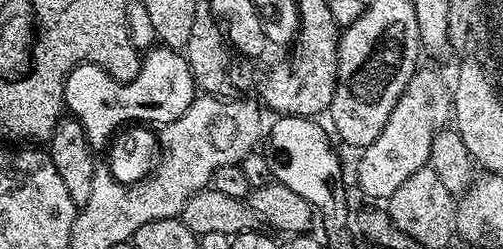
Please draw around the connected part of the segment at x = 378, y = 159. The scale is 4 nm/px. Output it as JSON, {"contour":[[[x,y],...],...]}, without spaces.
{"contour":[[[419,67],[404,87],[384,131],[376,135],[376,143],[361,150],[358,161],[358,185],[366,197],[387,199],[404,183],[404,179],[416,175],[416,171],[427,168],[432,139],[439,127],[445,126],[452,117],[452,89],[434,69]]]}

